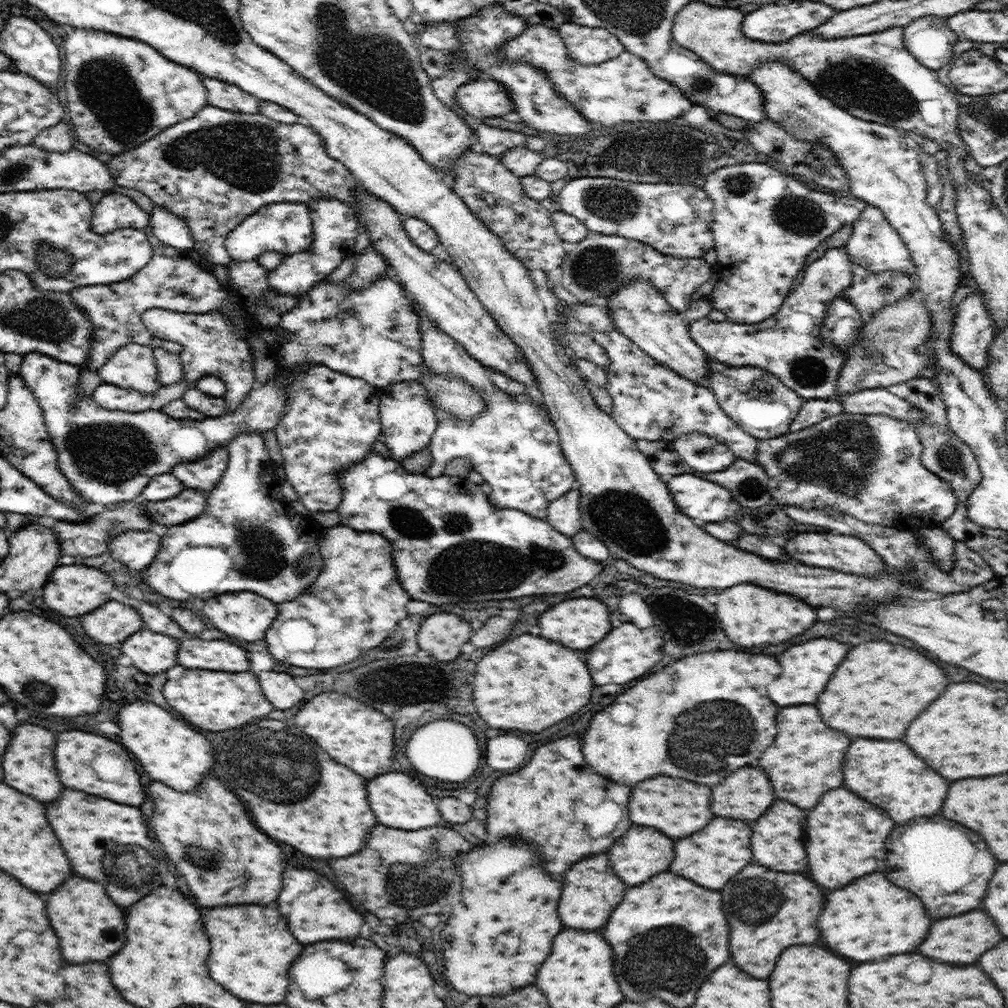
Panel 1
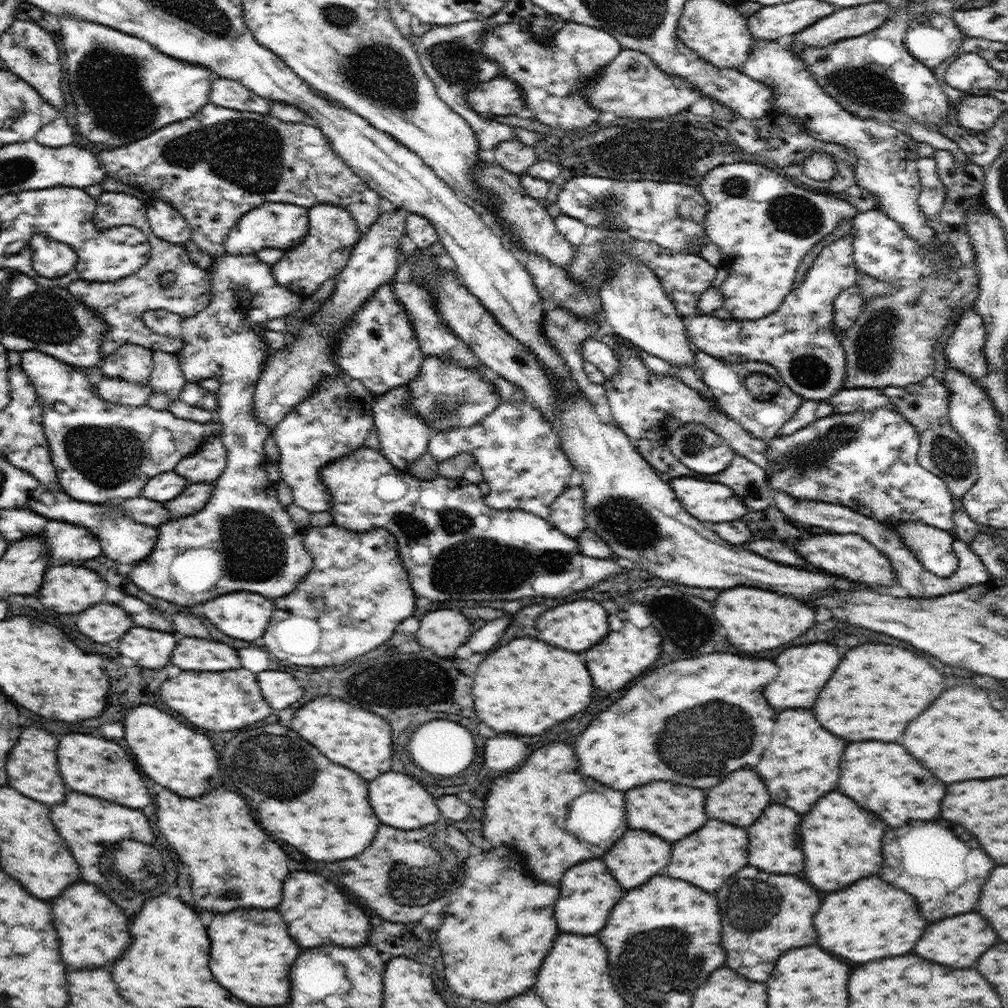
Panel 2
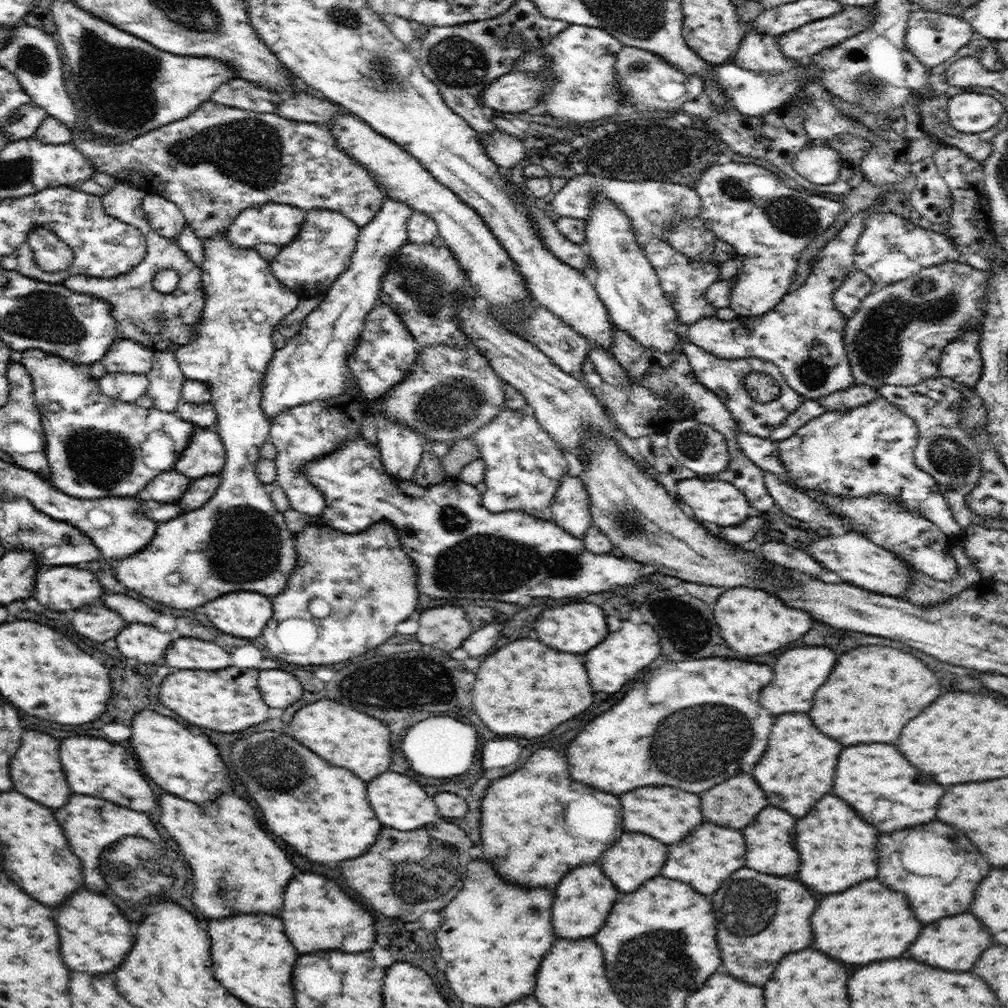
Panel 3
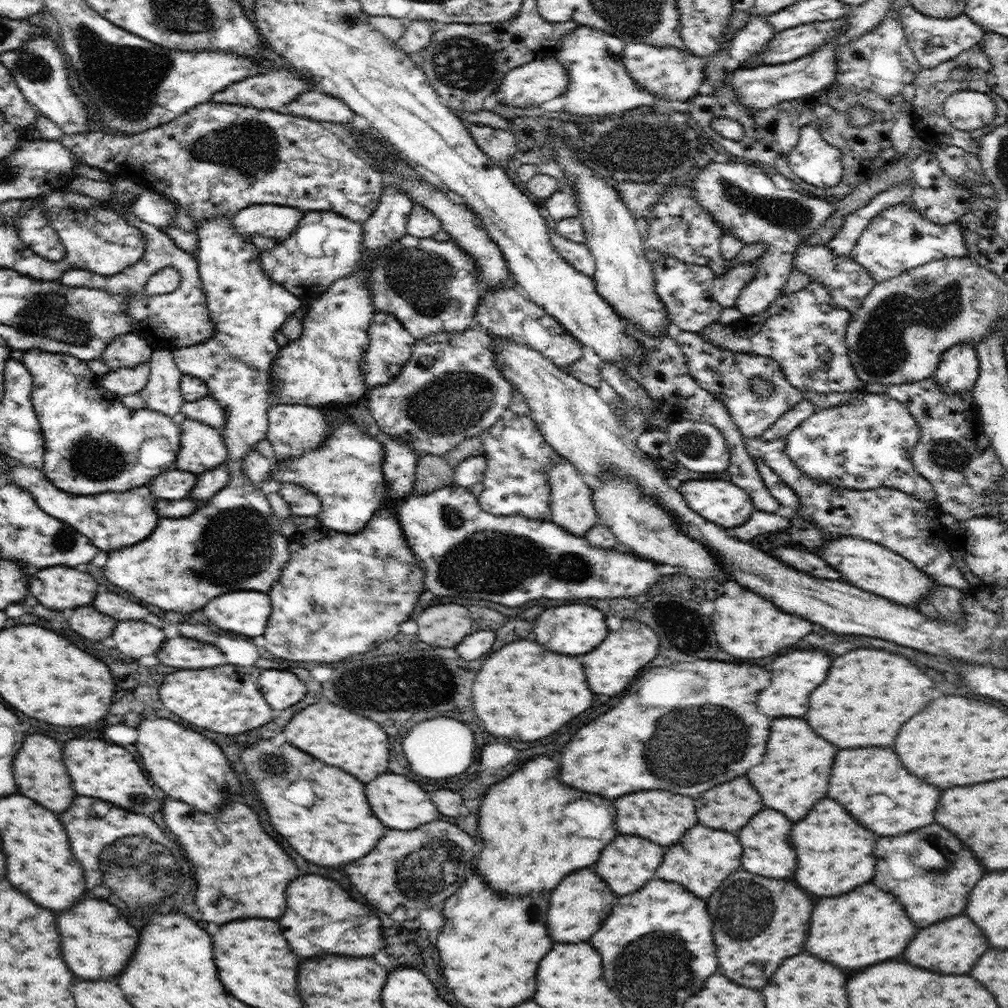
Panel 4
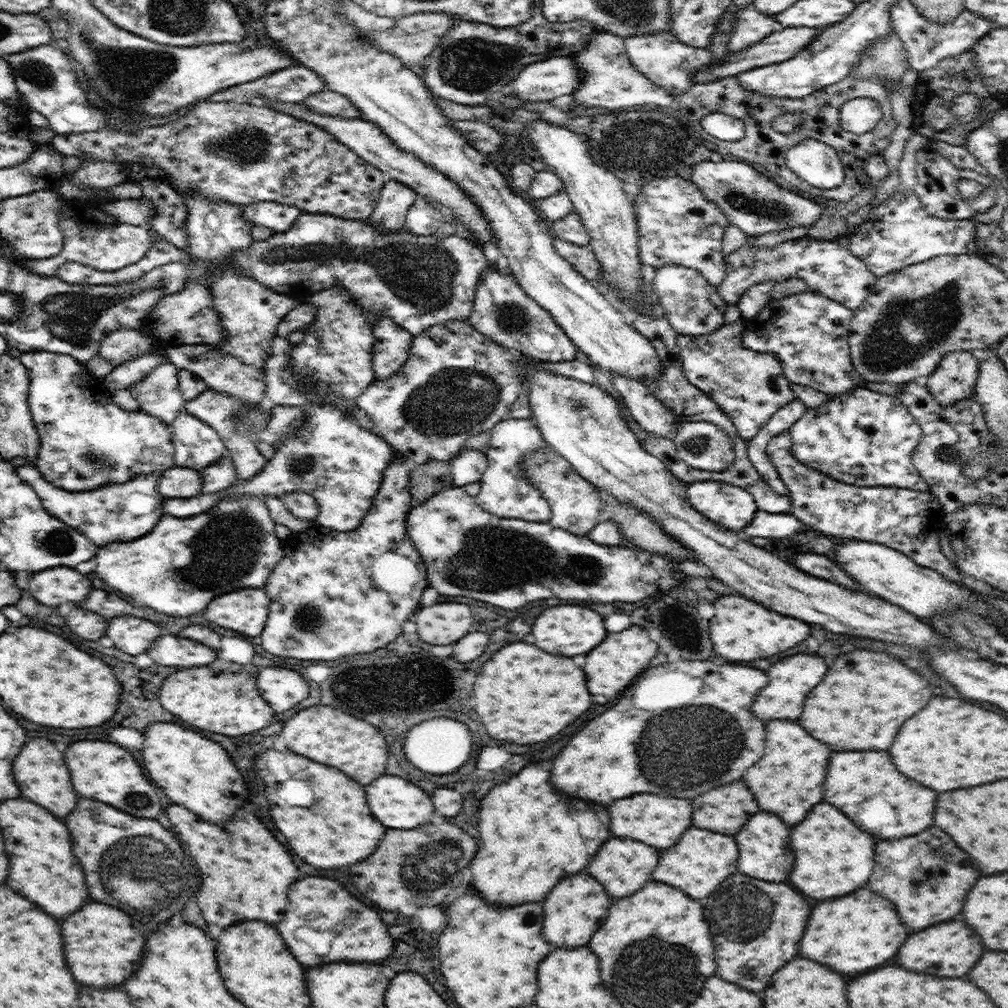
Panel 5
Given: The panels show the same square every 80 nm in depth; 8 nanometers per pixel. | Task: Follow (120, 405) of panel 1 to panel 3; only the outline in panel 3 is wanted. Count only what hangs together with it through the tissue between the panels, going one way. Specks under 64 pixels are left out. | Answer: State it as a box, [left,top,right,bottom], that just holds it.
[98,373,149,403]

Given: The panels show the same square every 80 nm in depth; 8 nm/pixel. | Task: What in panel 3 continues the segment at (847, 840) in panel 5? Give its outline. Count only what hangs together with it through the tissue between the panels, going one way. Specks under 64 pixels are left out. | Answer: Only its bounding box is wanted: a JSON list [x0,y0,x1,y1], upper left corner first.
[796,794,878,894]

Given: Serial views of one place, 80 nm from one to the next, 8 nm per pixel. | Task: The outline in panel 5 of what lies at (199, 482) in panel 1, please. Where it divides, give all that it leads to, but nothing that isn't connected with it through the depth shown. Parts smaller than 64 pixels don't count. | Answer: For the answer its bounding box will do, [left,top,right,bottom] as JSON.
[170,409,227,470]

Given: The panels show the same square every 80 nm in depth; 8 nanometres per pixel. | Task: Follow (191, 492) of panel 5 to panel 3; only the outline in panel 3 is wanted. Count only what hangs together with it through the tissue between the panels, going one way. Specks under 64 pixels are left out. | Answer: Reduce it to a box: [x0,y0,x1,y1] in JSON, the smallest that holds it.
[143,470,191,502]

